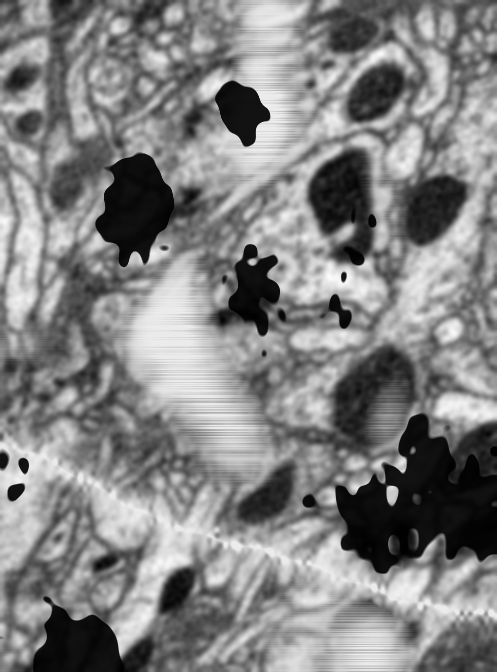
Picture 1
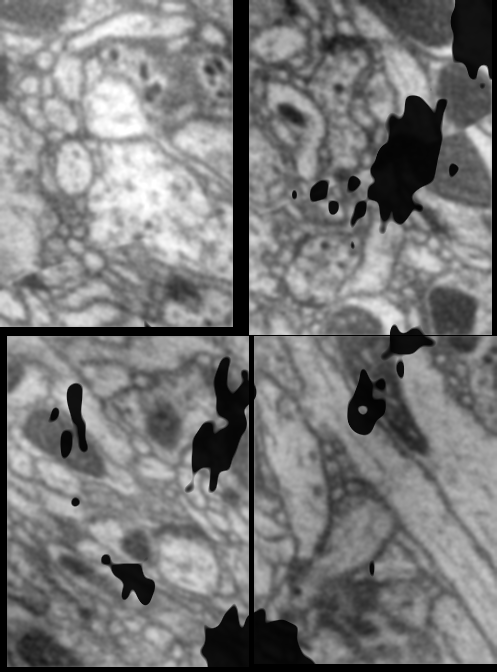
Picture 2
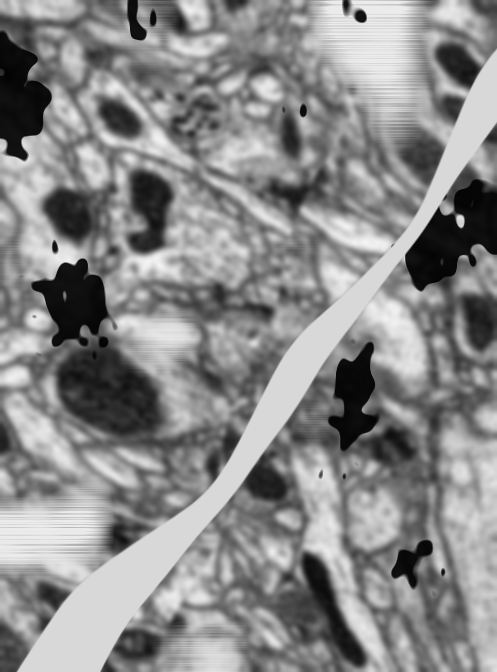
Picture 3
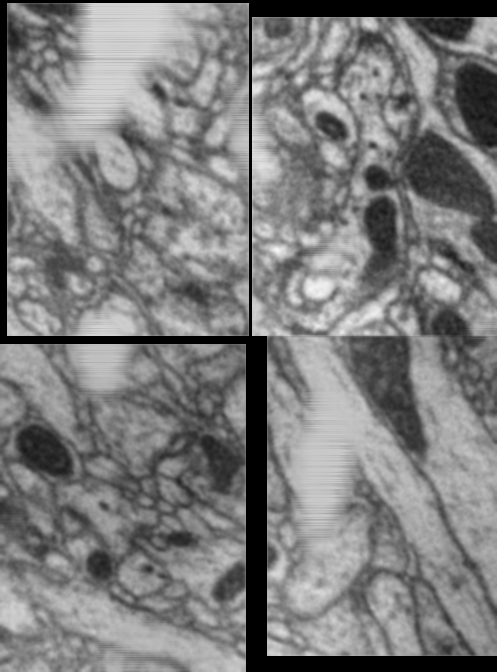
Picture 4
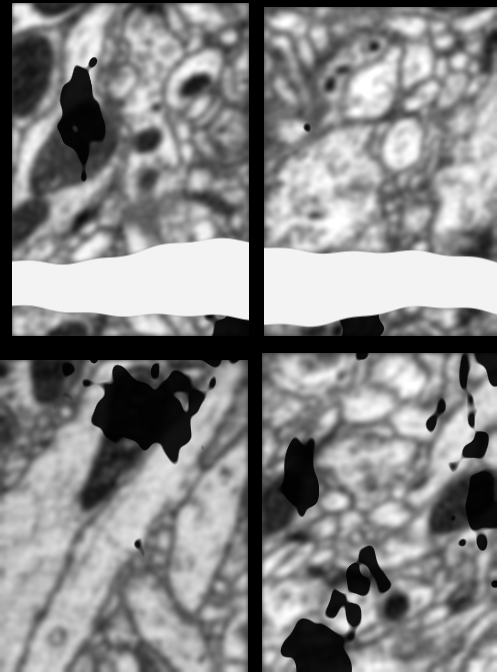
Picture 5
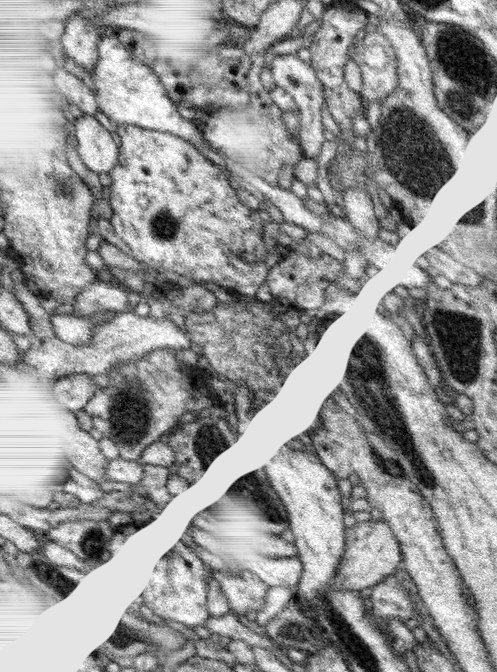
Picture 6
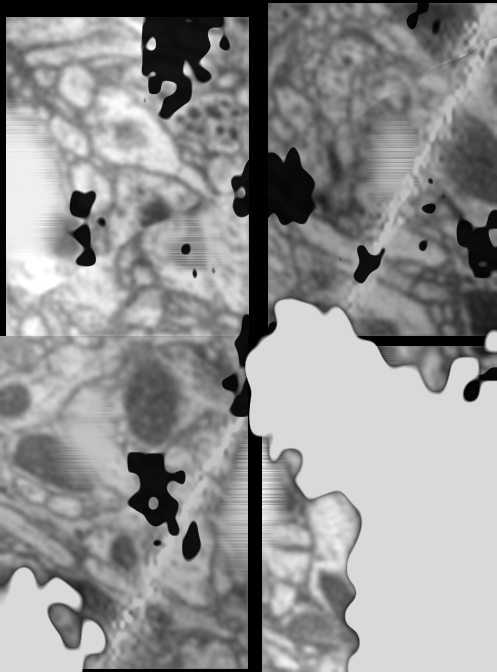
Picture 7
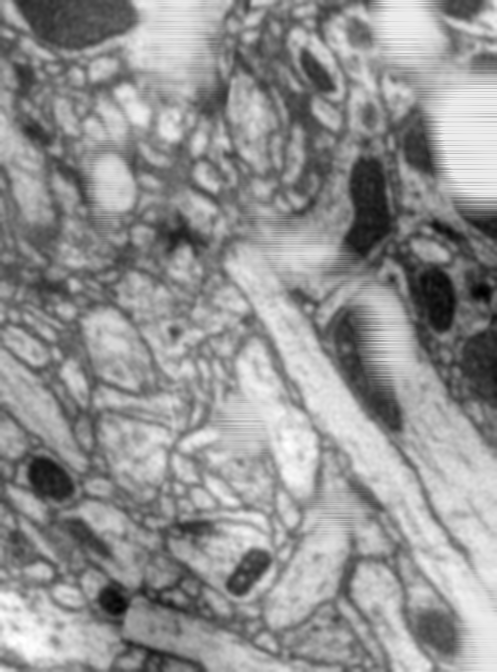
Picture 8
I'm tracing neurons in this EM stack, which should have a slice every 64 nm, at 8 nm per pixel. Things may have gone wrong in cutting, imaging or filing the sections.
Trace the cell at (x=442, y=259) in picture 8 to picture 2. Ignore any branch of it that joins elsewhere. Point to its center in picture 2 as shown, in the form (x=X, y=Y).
(x=416, y=256)

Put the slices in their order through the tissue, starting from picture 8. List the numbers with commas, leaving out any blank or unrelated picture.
8, 4, 5, 2, 6, 7, 3, 1

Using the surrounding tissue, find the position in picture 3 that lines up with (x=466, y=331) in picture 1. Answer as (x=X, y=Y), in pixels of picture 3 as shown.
(x=16, y=319)

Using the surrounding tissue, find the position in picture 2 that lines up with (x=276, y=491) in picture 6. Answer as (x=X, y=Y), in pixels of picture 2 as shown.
(x=271, y=467)

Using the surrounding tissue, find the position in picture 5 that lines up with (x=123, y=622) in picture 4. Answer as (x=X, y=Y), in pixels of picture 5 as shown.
(x=367, y=664)

